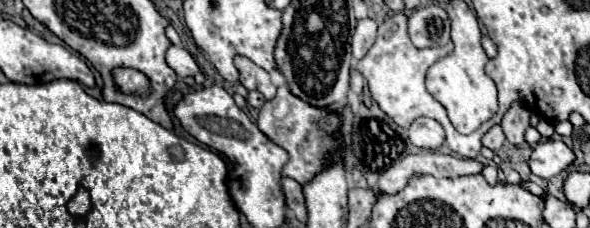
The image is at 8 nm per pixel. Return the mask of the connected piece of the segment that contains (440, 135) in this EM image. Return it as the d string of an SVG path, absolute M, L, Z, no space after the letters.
M419 117L411 123L409 127L409 139L413 145L421 149L439 149L445 141L445 131L439 121L429 119L429 117Z

